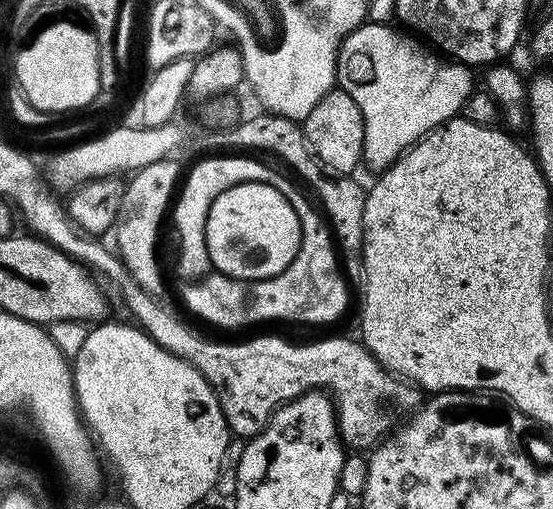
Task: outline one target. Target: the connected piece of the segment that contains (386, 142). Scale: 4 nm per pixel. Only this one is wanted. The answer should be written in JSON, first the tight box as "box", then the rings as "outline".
{"box":[336,21,476,172],"outline":[[[367,21],[345,35],[338,48],[336,82],[341,90],[352,96],[352,100],[356,100],[356,108],[360,108],[360,116],[364,120],[362,162],[370,165],[374,172],[381,172],[392,166],[394,161],[401,154],[406,153],[415,142],[455,117],[468,100],[468,96],[476,89],[474,78],[470,75],[473,74],[471,67],[460,62],[438,57],[439,59],[431,60],[430,71],[427,74],[418,70],[418,58],[410,47],[411,35],[401,29],[393,30],[392,27],[393,25],[390,24],[382,25]]]}

